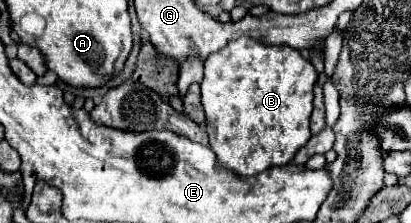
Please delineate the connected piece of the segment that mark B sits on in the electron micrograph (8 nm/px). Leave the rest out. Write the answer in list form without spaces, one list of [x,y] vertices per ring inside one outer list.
[[[252,37],[228,41],[224,49],[208,55],[202,79],[202,105],[206,113],[206,133],[218,165],[240,177],[252,177],[270,167],[290,163],[296,151],[310,139],[308,119],[312,113],[312,85],[316,81],[318,75],[314,67],[296,49],[268,47]]]

